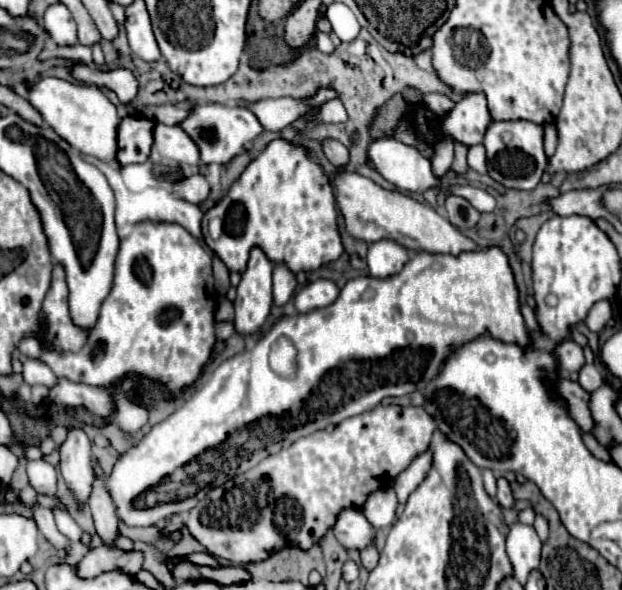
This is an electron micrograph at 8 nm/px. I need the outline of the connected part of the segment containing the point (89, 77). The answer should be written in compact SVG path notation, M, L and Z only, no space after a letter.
M79 63L71 67L71 75L75 81L85 83L85 85L109 87L111 91L117 93L123 105L129 105L129 101L137 95L137 89L139 89L139 83L135 81L135 77L131 77L131 71L121 69L121 67L103 71L103 69L91 69L89 65Z

